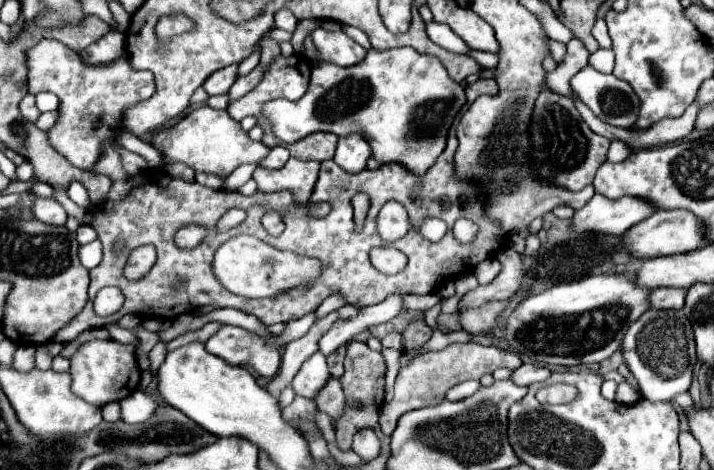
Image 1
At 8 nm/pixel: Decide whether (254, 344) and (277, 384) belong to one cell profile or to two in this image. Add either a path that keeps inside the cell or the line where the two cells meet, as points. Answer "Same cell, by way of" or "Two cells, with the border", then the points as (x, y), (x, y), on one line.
Two cells, with the border (269, 378), (275, 377), (276, 373), (278, 373), (278, 371), (280, 370), (281, 357)

